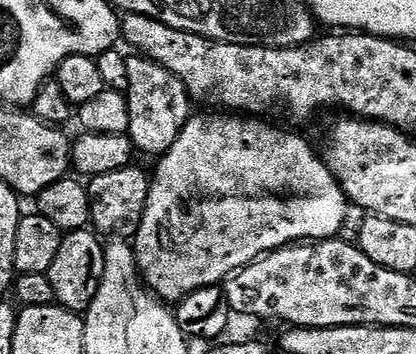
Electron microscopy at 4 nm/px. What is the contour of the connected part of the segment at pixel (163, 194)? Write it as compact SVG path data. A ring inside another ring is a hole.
M222 115L226 117L198 117L191 116L186 122L176 143L166 153L162 154L157 162L158 170L152 173L150 194L144 211L144 219L138 228L138 234L132 239L134 258L138 264L138 275L148 286L155 297L166 303L183 301L188 295L200 291L209 285L222 285L227 277L233 277L245 265L251 265L259 257L284 249L287 245L295 243L313 243L315 241L328 241L339 236L343 226L347 224L346 209L348 202L346 194L339 187L332 171L322 160L321 156L302 137L294 133L285 133L274 125L265 125L262 119L247 119L242 115Z

